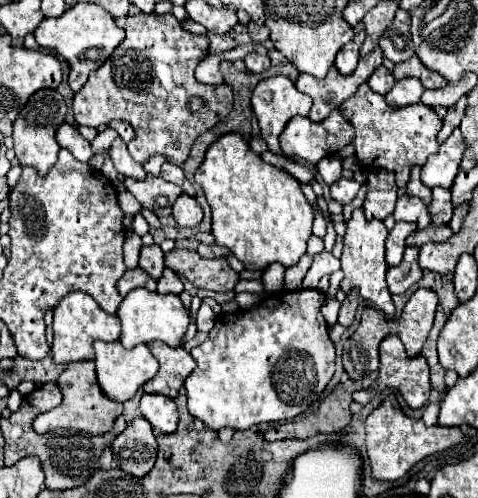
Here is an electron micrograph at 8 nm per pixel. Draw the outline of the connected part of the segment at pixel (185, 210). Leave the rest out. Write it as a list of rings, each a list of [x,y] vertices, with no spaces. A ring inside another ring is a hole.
[[[181,194],[173,204],[173,218],[179,226],[197,226],[203,220],[203,208],[193,196]]]

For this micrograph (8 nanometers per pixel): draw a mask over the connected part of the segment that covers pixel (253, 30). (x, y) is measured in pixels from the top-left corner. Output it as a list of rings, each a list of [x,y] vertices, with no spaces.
[[[253,20],[247,24],[247,32],[253,38],[253,42],[265,42],[269,38],[269,28],[267,26],[259,26],[259,24],[253,24]]]

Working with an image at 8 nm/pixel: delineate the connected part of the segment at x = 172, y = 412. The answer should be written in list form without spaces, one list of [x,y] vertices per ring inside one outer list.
[[[143,394],[141,396],[141,412],[149,424],[163,434],[171,434],[177,428],[177,404],[165,396]]]

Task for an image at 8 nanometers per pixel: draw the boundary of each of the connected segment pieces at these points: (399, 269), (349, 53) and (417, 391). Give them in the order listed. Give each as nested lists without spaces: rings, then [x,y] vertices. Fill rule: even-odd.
[[[407,246],[401,264],[391,266],[387,270],[387,284],[389,284],[391,294],[403,294],[407,288],[411,288],[423,276],[421,266],[417,264],[417,256],[419,256],[419,248]]]
[[[357,30],[355,32],[355,38],[345,44],[345,48],[341,48],[341,52],[337,52],[337,58],[335,58],[335,68],[341,72],[341,74],[351,74],[357,66],[357,60],[359,60],[359,48],[365,40],[365,30]]]
[[[387,336],[379,346],[381,366],[377,384],[381,388],[397,388],[411,408],[421,408],[429,400],[429,366],[419,354],[409,358],[397,336]]]

